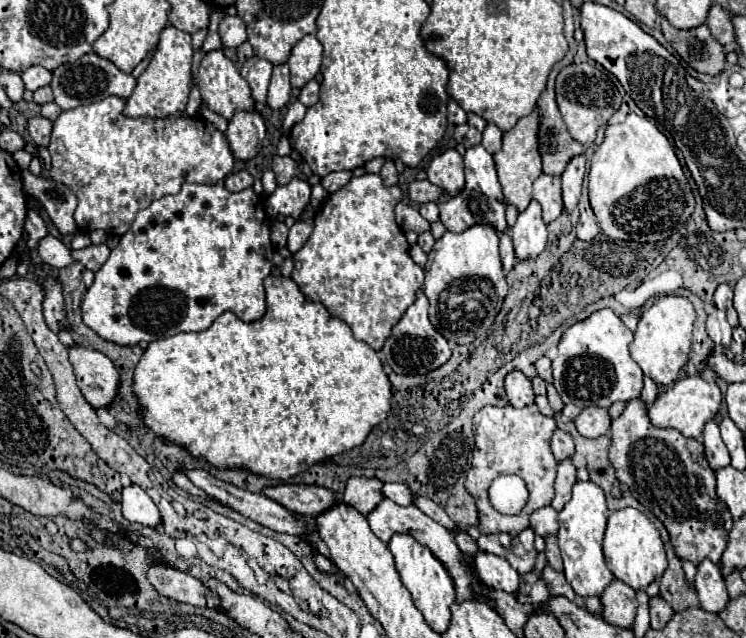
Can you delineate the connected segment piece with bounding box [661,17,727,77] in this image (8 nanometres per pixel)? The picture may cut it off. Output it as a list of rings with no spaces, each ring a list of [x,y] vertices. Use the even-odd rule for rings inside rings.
[[[661,17],[661,29],[667,43],[679,53],[679,57],[695,71],[717,77],[725,69],[725,47],[711,35],[703,23],[693,29],[675,29],[665,17]]]

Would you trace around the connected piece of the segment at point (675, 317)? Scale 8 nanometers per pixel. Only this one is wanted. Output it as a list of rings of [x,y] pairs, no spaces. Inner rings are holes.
[[[663,295],[649,305],[641,317],[631,343],[631,357],[639,363],[645,375],[649,375],[657,385],[669,385],[677,379],[681,367],[687,363],[691,353],[691,333],[693,333],[695,309],[687,297]]]

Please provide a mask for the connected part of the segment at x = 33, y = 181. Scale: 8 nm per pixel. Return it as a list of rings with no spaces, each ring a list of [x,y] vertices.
[[[23,171],[23,187],[25,193],[35,197],[43,209],[49,213],[53,225],[61,235],[69,235],[77,231],[73,213],[77,207],[77,197],[63,183],[53,181],[51,177],[35,177],[29,171]]]

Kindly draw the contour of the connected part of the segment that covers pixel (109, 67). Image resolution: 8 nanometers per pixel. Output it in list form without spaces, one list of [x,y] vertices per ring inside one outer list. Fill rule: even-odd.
[[[93,51],[87,53],[87,55],[83,55],[81,59],[77,59],[73,63],[67,63],[67,65],[57,67],[53,71],[53,81],[51,81],[53,95],[55,95],[55,103],[63,111],[65,109],[75,109],[77,105],[87,105],[87,103],[101,101],[107,95],[117,95],[117,97],[127,99],[133,93],[135,85],[137,85],[137,79],[133,75],[119,71],[111,61],[99,57]]]

